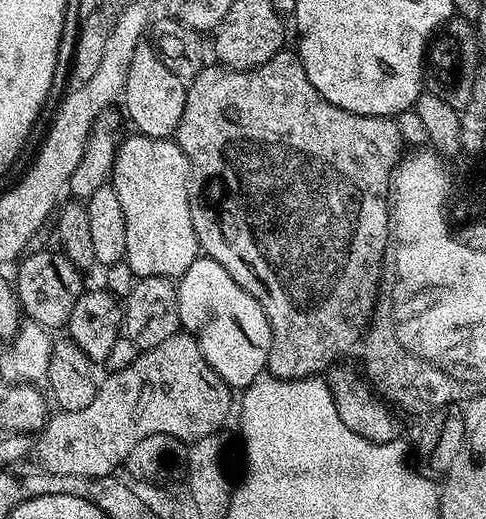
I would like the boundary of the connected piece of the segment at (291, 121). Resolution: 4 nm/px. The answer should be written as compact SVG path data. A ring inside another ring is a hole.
M285 50L274 54L274 58L270 58L270 62L266 62L257 68L248 68L245 72L240 72L237 68L226 68L223 66L206 66L194 77L187 85L188 93L186 94L186 102L182 110L182 118L178 122L174 133L176 145L186 154L189 165L193 169L196 168L204 176L213 176L216 180L224 183L224 188L228 191L228 196L232 199L232 205L229 206L228 212L215 212L212 208L193 207L192 221L194 222L194 234L196 241L200 243L200 252L210 257L214 262L218 262L218 266L222 266L226 270L226 274L230 274L230 278L234 278L234 282L238 282L238 286L242 286L242 290L246 290L251 294L259 304L264 308L266 318L270 322L270 330L272 331L272 349L268 355L267 371L273 376L282 378L283 380L301 380L307 376L319 376L327 373L352 347L361 343L362 337L365 335L366 329L372 318L372 311L376 308L376 300L379 294L380 277L384 266L384 252L388 246L388 234L390 223L390 185L392 183L392 171L395 170L397 164L402 159L402 153L405 151L406 145L403 138L398 134L398 126L395 119L387 116L363 116L362 114L354 114L350 110L342 110L338 106L334 106L334 102L330 102L326 98L322 98L322 94L318 94L318 90L314 90L314 86L310 82L310 78L306 78L306 70L302 66L299 55L295 51Z

